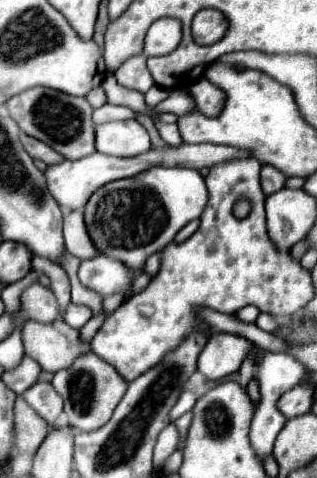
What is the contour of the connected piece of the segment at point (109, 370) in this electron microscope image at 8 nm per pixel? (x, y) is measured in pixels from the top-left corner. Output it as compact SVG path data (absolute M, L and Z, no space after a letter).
M93 351L77 357L71 367L57 371L51 383L63 397L65 401L63 411L67 415L67 423L75 431L95 431L103 427L111 419L115 407L119 405L127 391L127 381L109 363L99 359Z

